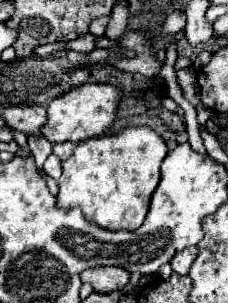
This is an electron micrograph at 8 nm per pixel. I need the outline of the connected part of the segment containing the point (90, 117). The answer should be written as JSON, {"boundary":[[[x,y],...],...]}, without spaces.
{"boundary":[[[83,83],[73,87],[69,93],[55,97],[47,107],[47,125],[43,135],[51,143],[61,141],[85,141],[91,137],[101,137],[111,131],[117,121],[117,105],[121,101],[121,87],[107,83]]]}

